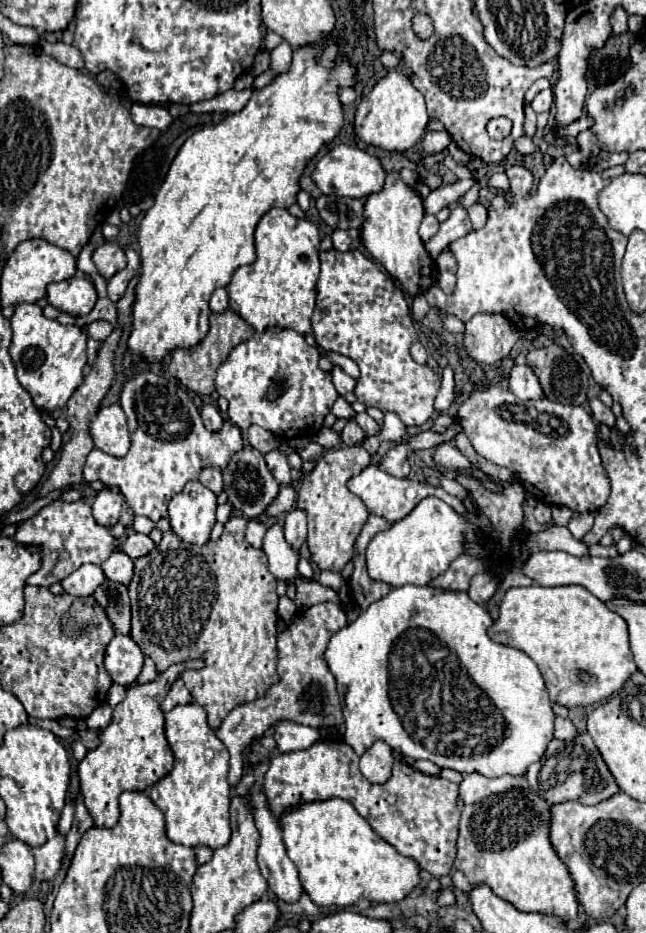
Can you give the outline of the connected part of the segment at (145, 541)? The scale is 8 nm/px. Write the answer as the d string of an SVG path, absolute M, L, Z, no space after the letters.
M131 532L131 534L125 538L123 546L121 546L121 550L123 550L131 560L137 560L137 558L149 554L153 548L155 548L153 540L151 540L149 536L137 534L137 532Z

